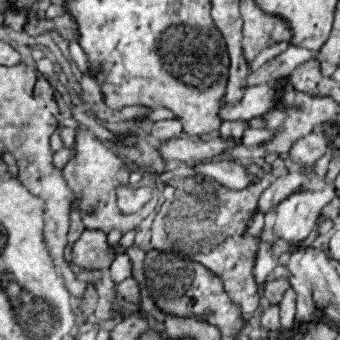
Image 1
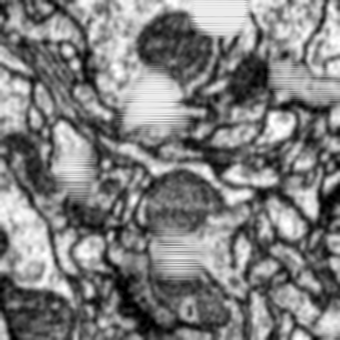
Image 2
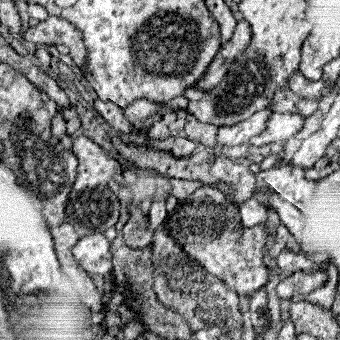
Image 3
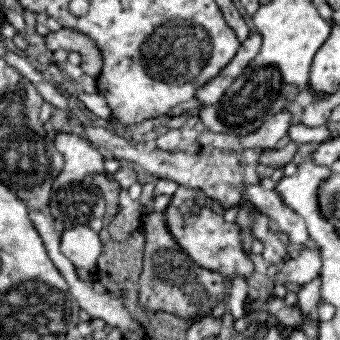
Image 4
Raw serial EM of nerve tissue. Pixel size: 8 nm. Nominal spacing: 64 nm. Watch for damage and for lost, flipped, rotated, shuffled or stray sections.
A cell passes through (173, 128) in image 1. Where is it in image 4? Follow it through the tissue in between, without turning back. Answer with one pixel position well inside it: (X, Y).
(172, 139)

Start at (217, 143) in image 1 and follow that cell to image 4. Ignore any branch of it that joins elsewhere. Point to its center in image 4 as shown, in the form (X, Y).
(278, 126)

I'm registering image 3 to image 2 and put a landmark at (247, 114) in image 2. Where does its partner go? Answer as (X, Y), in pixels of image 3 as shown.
(245, 114)

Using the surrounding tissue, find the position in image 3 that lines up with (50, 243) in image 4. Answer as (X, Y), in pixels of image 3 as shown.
(64, 251)

